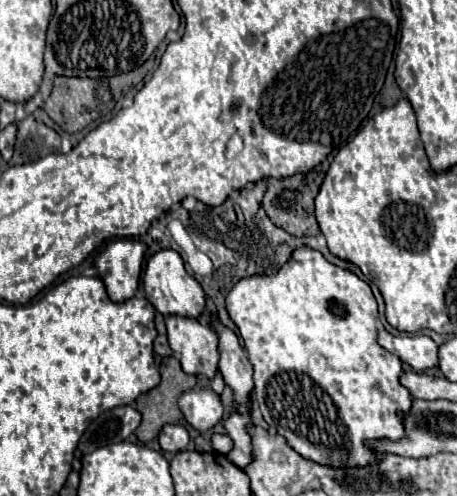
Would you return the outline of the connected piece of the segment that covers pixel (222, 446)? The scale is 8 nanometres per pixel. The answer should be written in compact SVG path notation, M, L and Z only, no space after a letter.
M213 434L211 436L211 446L215 452L221 452L221 454L229 454L231 448L233 448L233 440L229 438L229 434Z

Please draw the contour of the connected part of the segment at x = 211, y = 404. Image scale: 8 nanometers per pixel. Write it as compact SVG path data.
M197 386L179 396L179 408L185 420L199 432L211 430L223 418L223 402L209 386Z

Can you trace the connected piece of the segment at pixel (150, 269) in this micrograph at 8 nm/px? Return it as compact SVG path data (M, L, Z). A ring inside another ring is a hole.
M171 248L159 250L149 258L145 276L143 276L143 290L145 290L145 298L163 316L179 314L179 316L197 318L205 310L205 292L201 288L201 284L185 270L185 262L183 262L181 254Z

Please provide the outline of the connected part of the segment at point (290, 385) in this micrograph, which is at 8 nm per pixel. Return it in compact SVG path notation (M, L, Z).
M299 246L291 252L289 260L277 272L241 278L233 286L233 290L227 294L227 312L233 318L233 322L237 324L241 338L245 342L245 348L249 352L249 362L253 364L255 400L259 402L265 422L269 424L269 428L283 434L283 438L287 438L289 446L295 446L295 450L299 450L299 454L303 454L303 458L311 458L311 460L323 462L327 466L365 466L367 462L375 460L373 450L367 450L363 446L365 438L391 438L391 440L403 438L403 422L399 420L397 412L399 410L407 412L411 408L411 394L407 388L403 388L399 384L399 376L403 372L401 360L395 354L391 354L389 350L381 348L377 342L377 326L375 326L377 302L375 302L375 296L373 296L369 284L365 280L361 280L357 274L331 264L329 260L325 260L325 256L319 250L313 250L309 246Z

